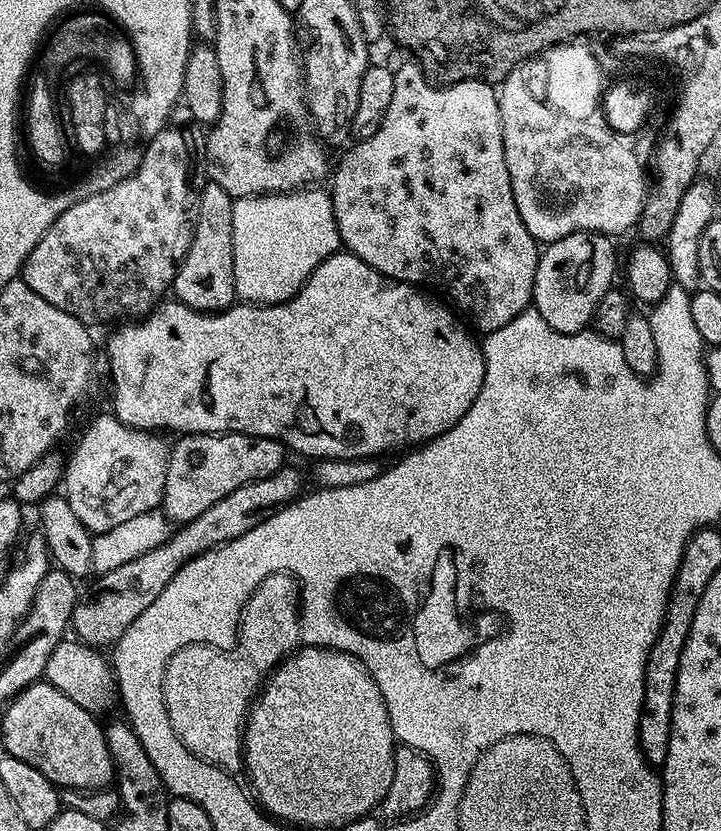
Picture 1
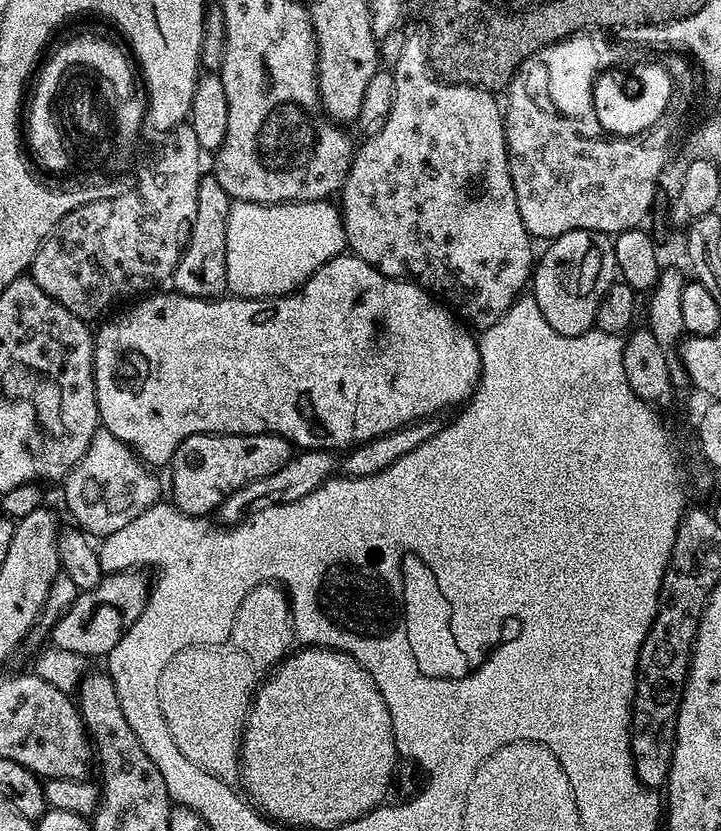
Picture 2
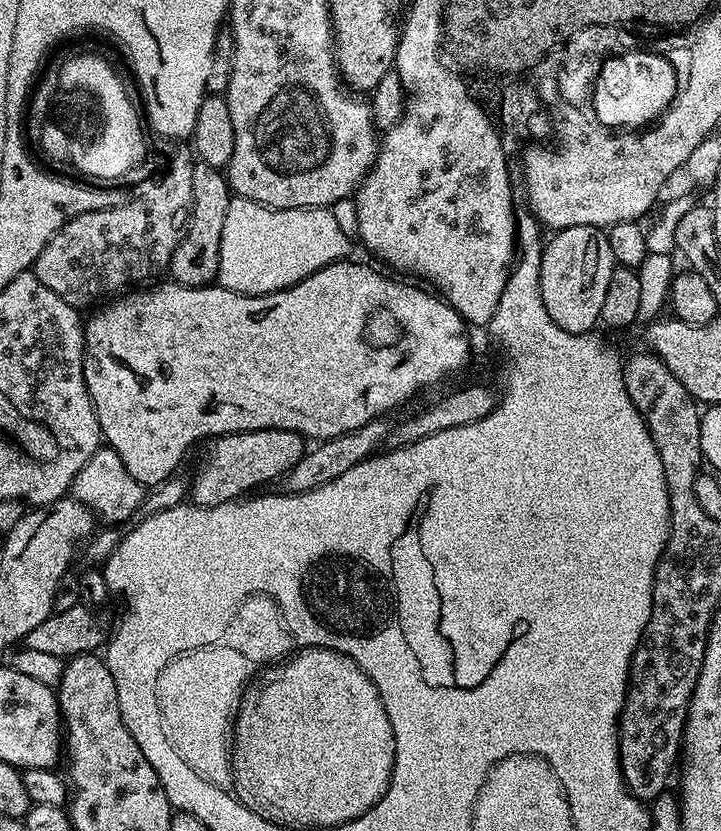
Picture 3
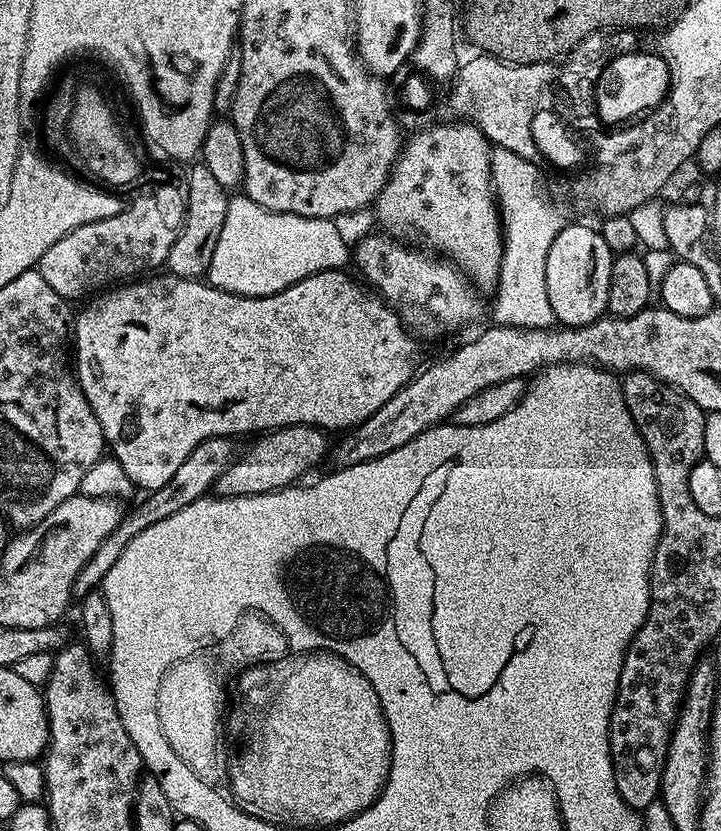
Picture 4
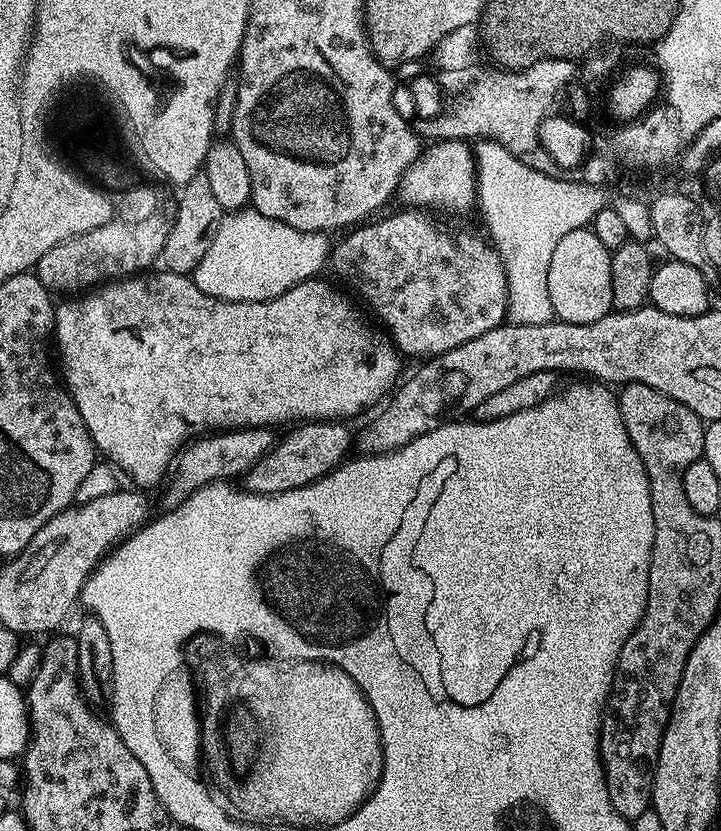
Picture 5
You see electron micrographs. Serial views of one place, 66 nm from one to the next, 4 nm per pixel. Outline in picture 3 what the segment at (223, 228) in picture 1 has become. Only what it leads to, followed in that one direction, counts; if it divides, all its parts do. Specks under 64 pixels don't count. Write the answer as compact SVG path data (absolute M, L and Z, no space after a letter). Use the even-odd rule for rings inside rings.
M193 163L194 178L190 194L192 195L192 215L188 218L188 227L174 250L170 265L171 279L178 284L191 288L207 288L216 280L218 258L222 242L222 226L226 223L226 210L234 195L228 186L228 177L221 169L205 164Z

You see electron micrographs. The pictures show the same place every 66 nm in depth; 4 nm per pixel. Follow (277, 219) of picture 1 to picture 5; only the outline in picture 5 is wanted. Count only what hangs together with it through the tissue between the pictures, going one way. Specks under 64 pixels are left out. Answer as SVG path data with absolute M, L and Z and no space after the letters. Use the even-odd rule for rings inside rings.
M255 210L225 215L206 258L198 262L194 279L206 294L219 300L273 300L303 280L311 280L330 260L330 240L322 232L303 232L266 218Z

